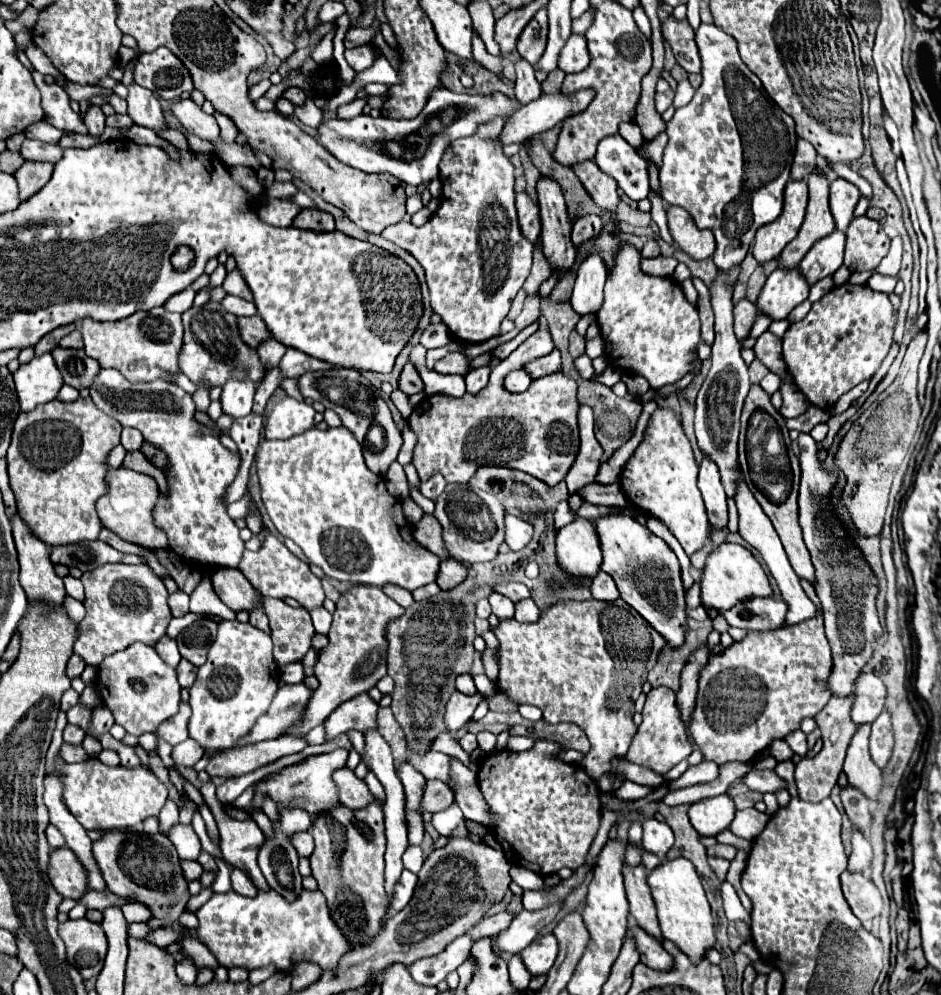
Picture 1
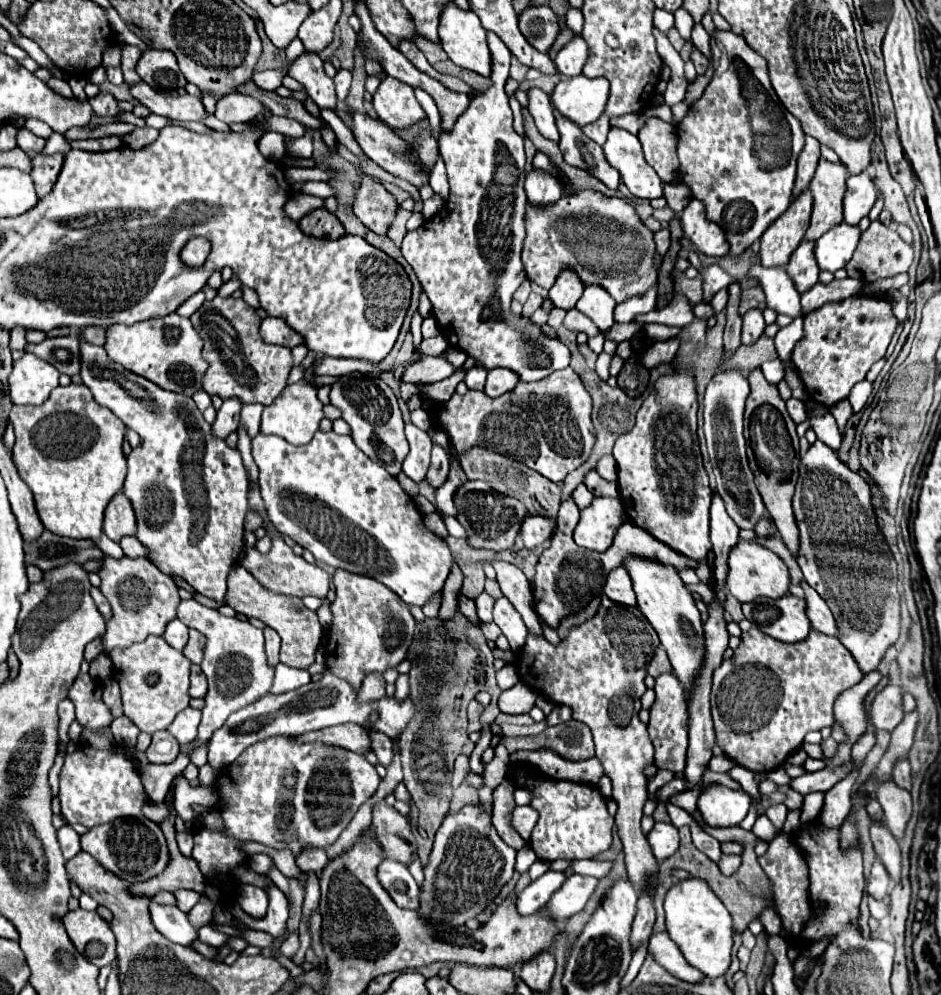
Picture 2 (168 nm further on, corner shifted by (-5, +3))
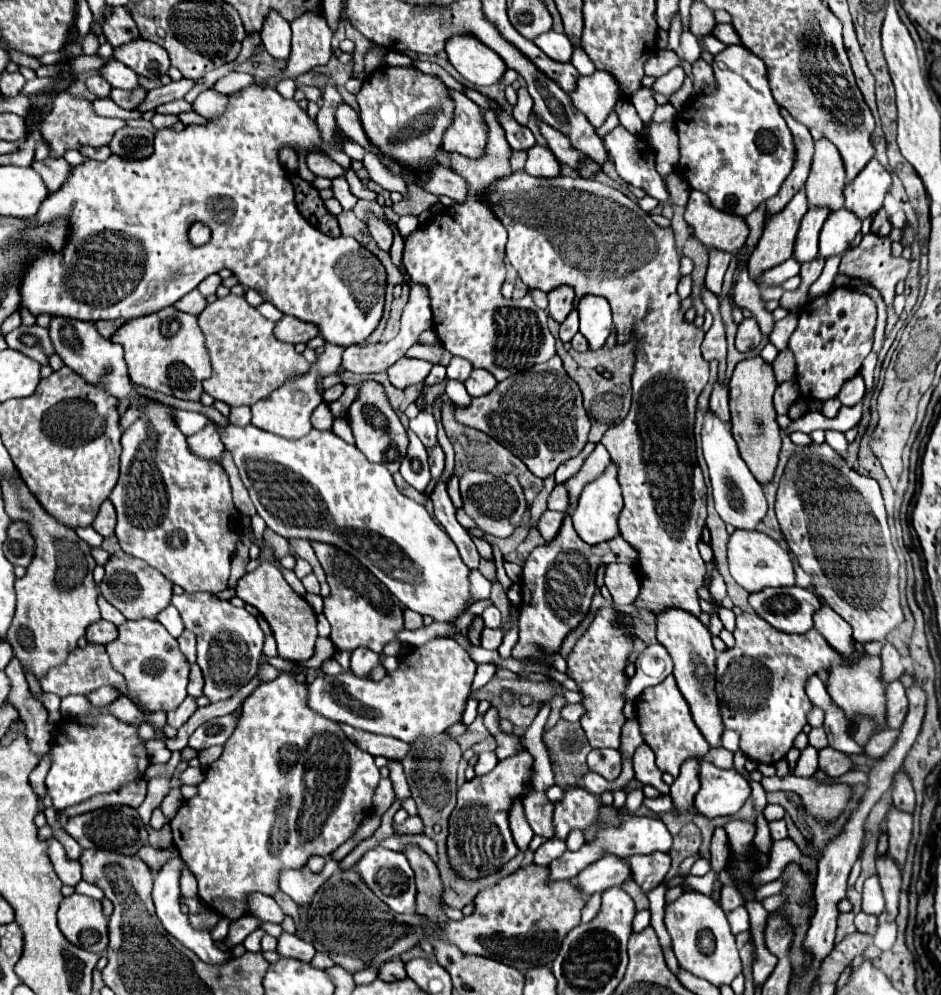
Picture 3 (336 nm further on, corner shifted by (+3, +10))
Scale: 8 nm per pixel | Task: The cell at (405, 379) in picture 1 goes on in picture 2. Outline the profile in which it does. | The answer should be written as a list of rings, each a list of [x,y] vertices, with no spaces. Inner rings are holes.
[[[462,368],[455,370],[455,373],[449,379],[437,381],[437,383],[429,383],[429,385],[417,385],[419,393],[423,393],[425,397],[433,399],[433,401],[447,401],[453,393],[459,381],[463,381],[466,371]]]

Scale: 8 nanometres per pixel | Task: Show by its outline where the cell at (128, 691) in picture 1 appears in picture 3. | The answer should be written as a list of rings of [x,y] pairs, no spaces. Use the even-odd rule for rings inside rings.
[[[135,620],[119,626],[119,638],[107,644],[107,654],[115,670],[119,670],[127,684],[133,702],[145,704],[151,712],[173,710],[187,698],[189,662],[183,658],[177,640],[157,620]]]

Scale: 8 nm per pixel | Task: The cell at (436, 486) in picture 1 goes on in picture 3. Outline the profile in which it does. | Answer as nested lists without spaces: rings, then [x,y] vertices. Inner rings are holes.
[[[421,410],[419,416],[409,422],[409,428],[421,438],[421,442],[425,446],[437,444],[437,422],[435,422],[435,416],[429,410]]]

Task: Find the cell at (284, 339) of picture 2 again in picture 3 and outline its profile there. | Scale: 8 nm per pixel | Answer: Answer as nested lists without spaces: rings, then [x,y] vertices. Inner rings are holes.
[[[283,316],[283,320],[279,320],[275,324],[275,336],[281,342],[291,342],[291,344],[303,342],[303,344],[307,344],[317,334],[319,334],[319,330],[315,330],[315,326],[301,322],[297,318],[291,318],[291,316]]]

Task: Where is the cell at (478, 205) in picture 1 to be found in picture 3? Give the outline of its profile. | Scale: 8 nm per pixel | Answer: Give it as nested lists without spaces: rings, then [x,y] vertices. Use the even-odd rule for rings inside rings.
[[[483,110],[483,114],[489,126],[489,144],[485,148],[487,154],[479,160],[451,154],[453,172],[467,178],[471,186],[467,202],[455,204],[453,208],[433,216],[425,226],[419,226],[417,232],[413,232],[407,240],[403,262],[415,282],[429,286],[433,330],[437,330],[443,348],[455,356],[467,358],[473,368],[483,368],[497,380],[503,380],[555,356],[555,338],[547,328],[545,310],[537,308],[537,322],[527,322],[521,318],[529,318],[529,308],[535,306],[515,306],[515,300],[501,296],[501,284],[505,282],[503,258],[507,230],[479,200],[479,190],[497,178],[511,174],[511,148],[495,112]]]

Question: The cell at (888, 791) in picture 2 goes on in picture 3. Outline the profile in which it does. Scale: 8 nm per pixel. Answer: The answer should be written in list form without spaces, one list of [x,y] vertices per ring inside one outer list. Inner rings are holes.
[[[889,808],[887,812],[887,836],[889,836],[889,856],[903,868],[905,858],[907,858],[907,848],[909,840],[913,834],[913,818],[911,814],[903,814],[897,808]]]

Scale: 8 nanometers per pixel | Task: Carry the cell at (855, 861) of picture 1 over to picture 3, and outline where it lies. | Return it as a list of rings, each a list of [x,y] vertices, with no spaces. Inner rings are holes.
[[[877,876],[867,878],[865,888],[863,888],[863,912],[881,916],[883,910],[885,910],[885,902],[883,902],[883,892],[881,892],[879,880],[877,880]]]

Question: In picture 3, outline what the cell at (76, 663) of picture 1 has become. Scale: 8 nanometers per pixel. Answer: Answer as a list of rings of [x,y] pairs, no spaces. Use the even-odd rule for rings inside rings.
[[[99,620],[99,622],[95,622],[95,624],[91,624],[87,628],[87,640],[95,642],[95,644],[109,644],[117,636],[119,636],[117,628],[111,622],[107,622],[107,620]]]

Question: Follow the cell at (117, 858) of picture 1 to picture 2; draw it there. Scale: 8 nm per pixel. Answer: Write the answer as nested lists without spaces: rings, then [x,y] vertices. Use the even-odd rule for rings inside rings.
[[[147,817],[115,819],[107,825],[89,829],[85,835],[81,835],[81,849],[93,855],[111,873],[115,873],[117,877],[123,877],[123,881],[127,883],[149,881],[151,877],[161,875],[169,863],[167,839],[161,827],[149,821]]]

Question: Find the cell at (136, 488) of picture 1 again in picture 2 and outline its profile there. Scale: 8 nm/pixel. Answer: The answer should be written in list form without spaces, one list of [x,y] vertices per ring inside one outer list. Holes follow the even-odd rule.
[[[119,491],[107,505],[105,509],[105,523],[103,523],[103,533],[119,541],[125,535],[135,535],[137,521],[135,521],[135,511],[131,511],[131,501],[127,501],[125,493]]]

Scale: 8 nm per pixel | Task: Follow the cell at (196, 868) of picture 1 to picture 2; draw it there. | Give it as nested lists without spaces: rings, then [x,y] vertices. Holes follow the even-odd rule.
[[[175,781],[171,783],[168,798],[170,801],[170,815],[159,825],[167,839],[167,845],[170,853],[169,865],[165,869],[165,873],[161,873],[159,877],[153,877],[151,881],[145,883],[135,883],[131,885],[131,893],[135,893],[135,897],[153,897],[159,891],[169,891],[175,893],[179,889],[193,889],[197,893],[203,895],[205,889],[205,877],[197,865],[197,861],[193,861],[193,857],[185,857],[179,851],[175,837],[175,816],[176,810],[172,806],[174,802],[173,789],[175,789]]]

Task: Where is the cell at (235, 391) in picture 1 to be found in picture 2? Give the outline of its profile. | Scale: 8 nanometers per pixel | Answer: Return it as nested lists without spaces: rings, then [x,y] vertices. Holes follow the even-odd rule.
[[[229,397],[223,401],[217,419],[213,423],[213,433],[221,439],[225,439],[231,431],[235,431],[239,427],[239,413],[243,409],[243,401],[239,401],[239,397]]]

